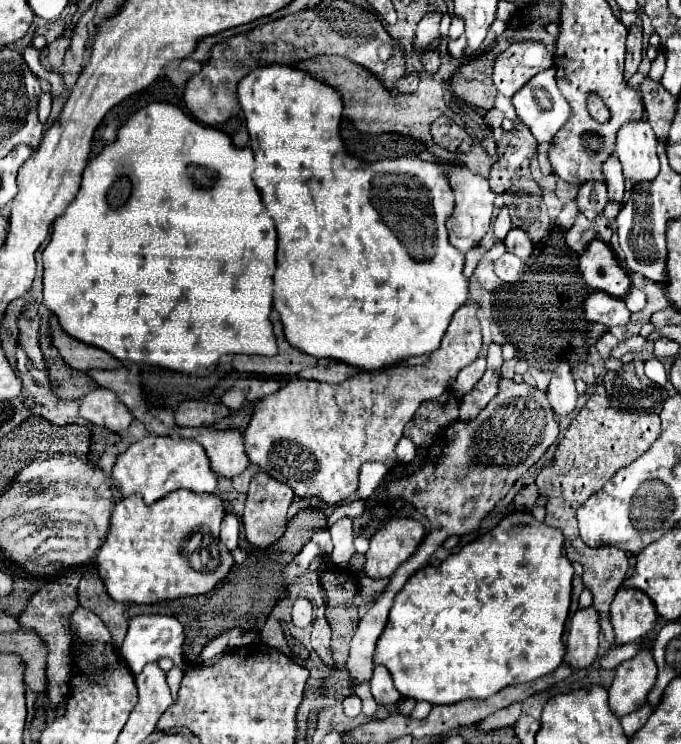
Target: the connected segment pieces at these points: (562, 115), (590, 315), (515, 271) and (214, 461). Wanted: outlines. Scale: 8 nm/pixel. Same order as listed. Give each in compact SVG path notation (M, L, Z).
M543 70L513 96L517 118L527 124L537 142L551 142L553 134L569 118L569 104L561 98L555 82L555 70Z
M593 292L583 304L585 320L591 324L601 324L607 330L613 326L625 326L629 322L629 310L621 298L613 298L605 292Z
M503 254L497 262L495 262L495 274L501 278L501 282L505 284L515 284L521 280L523 274L523 262L515 256L515 254Z
M173 428L181 438L199 442L209 458L211 470L221 478L235 478L247 466L247 454L243 450L243 434L237 430L213 430L213 428Z

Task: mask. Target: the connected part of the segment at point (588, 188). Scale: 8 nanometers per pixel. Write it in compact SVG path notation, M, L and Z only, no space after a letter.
M587 182L579 188L577 206L589 220L595 220L607 204L607 186L603 182Z

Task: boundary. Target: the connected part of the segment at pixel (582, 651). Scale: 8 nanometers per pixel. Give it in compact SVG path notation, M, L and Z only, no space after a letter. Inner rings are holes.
M591 608L577 610L569 624L567 634L567 652L563 662L573 670L583 670L593 664L599 650L599 622L597 612Z

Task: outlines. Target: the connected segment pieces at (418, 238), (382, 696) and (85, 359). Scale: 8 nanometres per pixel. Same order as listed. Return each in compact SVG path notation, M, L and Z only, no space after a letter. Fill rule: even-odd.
M267 66L265 70L253 70L253 74L247 74L241 80L237 96L247 120L247 130L251 134L251 150L253 150L253 164L255 164L251 178L253 184L259 188L261 200L267 206L277 228L277 270L275 270L273 308L281 316L283 334L287 342L299 352L305 352L313 358L337 360L363 372L383 370L411 356L423 356L437 350L455 310L463 306L469 296L469 282L463 276L465 256L459 250L453 250L447 238L445 222L453 212L455 198L447 178L441 174L441 166L435 162L423 162L417 156L381 160L375 164L365 164L349 156L339 136L339 122L343 112L341 98L337 98L337 94L333 94L329 86L321 86L321 82L313 82L309 74L301 74L301 70L289 66Z
M375 666L375 672L373 672L373 678L371 678L369 686L371 686L371 694L377 700L377 704L397 706L397 702L403 698L397 692L397 688L393 686L393 682L391 682L389 672L385 670L385 666Z
M51 314L49 316L49 330L51 330L51 340L55 344L55 348L59 350L61 358L65 360L65 364L69 364L75 370L115 370L121 366L121 362L117 362L111 354L87 346L83 342L77 342L75 338L71 338L69 334L65 334L61 330L61 326L57 324L57 318Z

